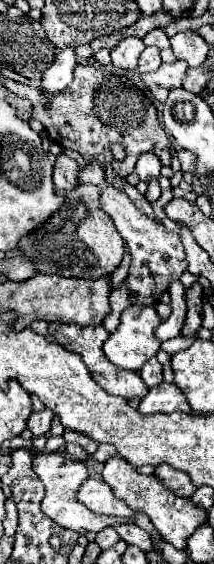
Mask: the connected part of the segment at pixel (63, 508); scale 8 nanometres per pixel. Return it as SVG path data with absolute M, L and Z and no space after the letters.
M35 453L33 455L33 471L37 473L37 477L43 481L45 485L45 497L41 503L41 511L53 519L57 525L63 525L71 531L101 531L109 525L117 525L117 523L133 523L133 519L125 519L125 517L107 517L107 515L97 515L91 513L85 505L81 505L75 499L77 489L81 487L81 483L89 477L87 475L87 467L81 461L75 461L67 455L61 453Z

